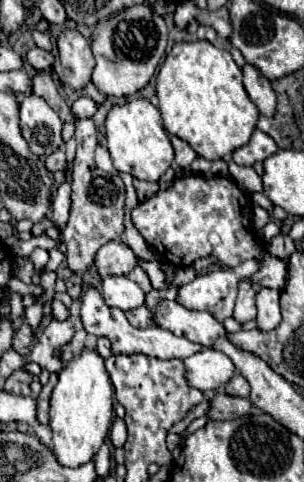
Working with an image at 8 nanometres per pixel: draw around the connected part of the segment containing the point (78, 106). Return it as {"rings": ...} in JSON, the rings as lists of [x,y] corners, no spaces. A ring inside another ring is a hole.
{"rings":[[[81,96],[81,98],[77,98],[77,100],[73,102],[71,110],[73,110],[79,118],[93,118],[95,112],[97,112],[97,104],[95,104],[91,98]]]}

